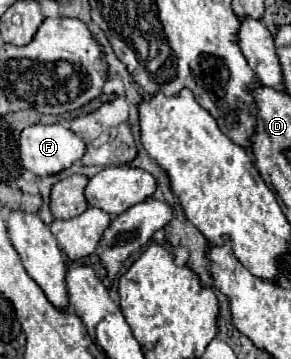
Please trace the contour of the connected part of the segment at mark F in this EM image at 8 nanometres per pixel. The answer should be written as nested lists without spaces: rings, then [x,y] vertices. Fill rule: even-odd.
[[[31,125],[29,129],[23,129],[19,135],[19,153],[21,153],[21,163],[25,169],[33,171],[37,177],[47,177],[47,175],[57,175],[63,169],[69,169],[75,161],[79,161],[87,153],[85,141],[67,129],[65,125]]]

